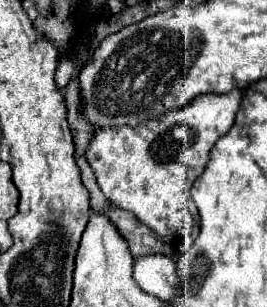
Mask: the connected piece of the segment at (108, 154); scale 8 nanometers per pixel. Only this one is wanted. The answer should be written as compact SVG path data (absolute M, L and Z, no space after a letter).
M233 89L231 93L205 93L183 105L181 109L173 109L163 113L157 119L151 119L143 125L137 127L103 127L95 133L91 147L87 149L87 161L95 171L95 179L99 189L105 193L109 201L113 201L117 207L131 211L141 223L145 223L149 229L153 229L163 241L173 243L175 239L189 237L193 219L187 207L187 201L191 199L191 187L195 179L205 171L209 163L209 153L211 147L219 137L223 137L233 121L235 115L241 107L241 89Z

